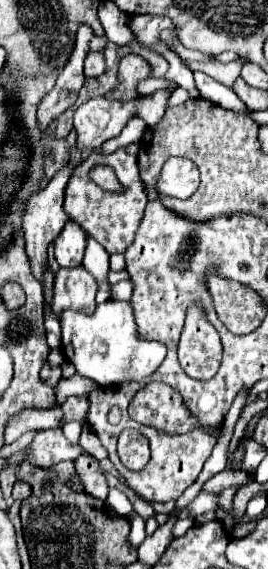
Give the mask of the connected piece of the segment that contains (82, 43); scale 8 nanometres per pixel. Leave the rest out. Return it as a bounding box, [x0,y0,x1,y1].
[37,24,95,128]

